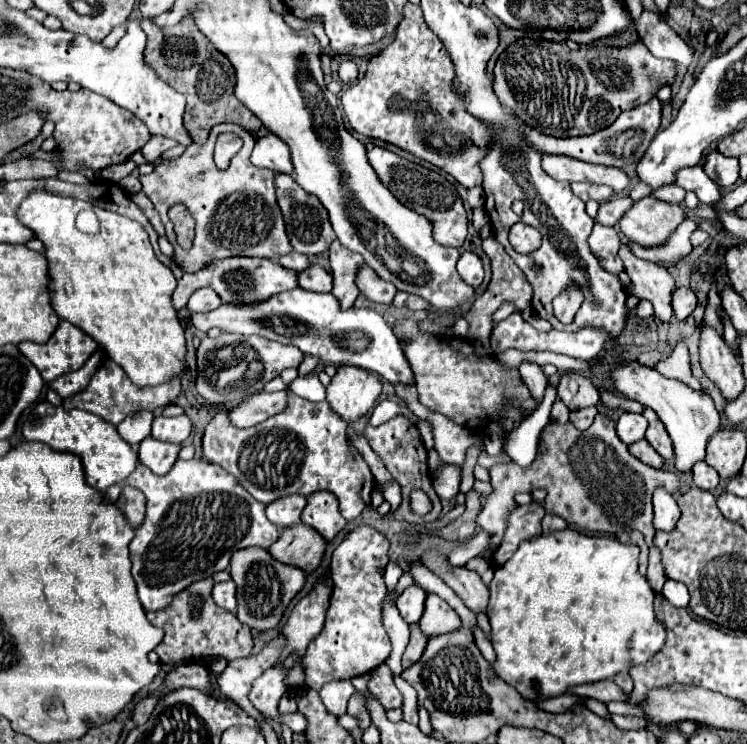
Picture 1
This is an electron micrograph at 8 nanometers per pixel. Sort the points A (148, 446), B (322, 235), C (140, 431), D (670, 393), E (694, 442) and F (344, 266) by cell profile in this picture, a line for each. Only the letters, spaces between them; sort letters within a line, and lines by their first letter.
A
B
C
D E
F

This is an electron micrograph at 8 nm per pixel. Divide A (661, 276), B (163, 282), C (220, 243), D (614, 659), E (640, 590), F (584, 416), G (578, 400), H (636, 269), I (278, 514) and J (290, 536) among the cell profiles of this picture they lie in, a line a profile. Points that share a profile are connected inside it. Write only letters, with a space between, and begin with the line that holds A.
A H
B
C
D E
F
G
I
J

